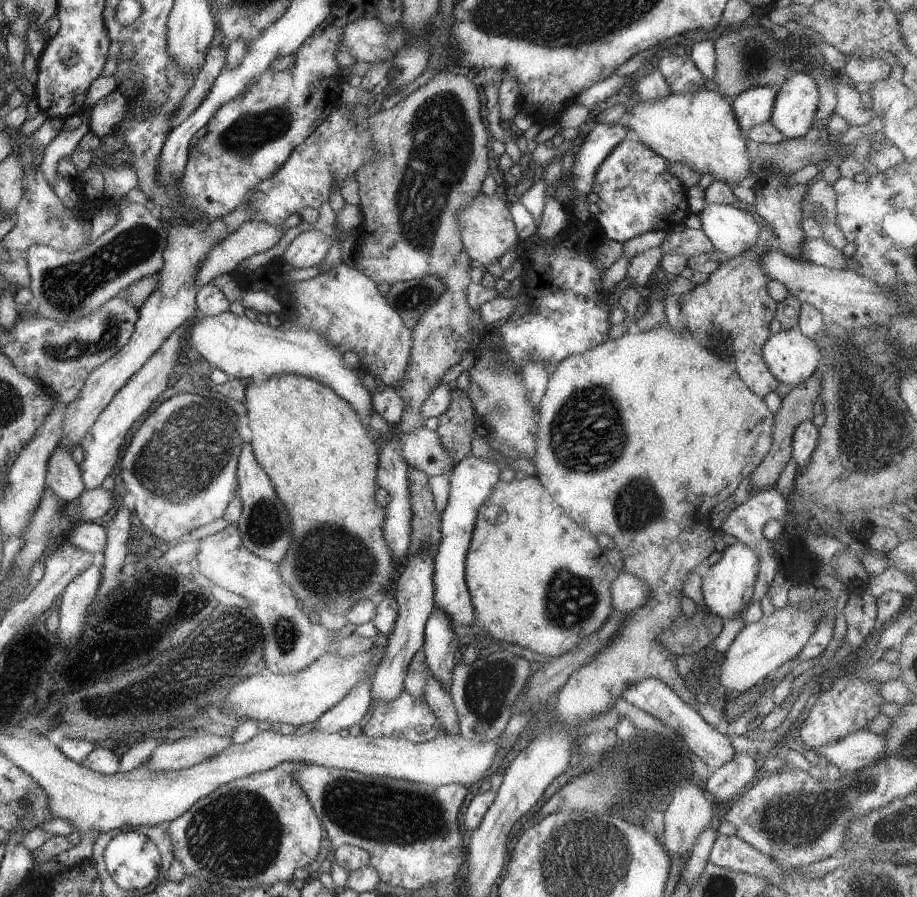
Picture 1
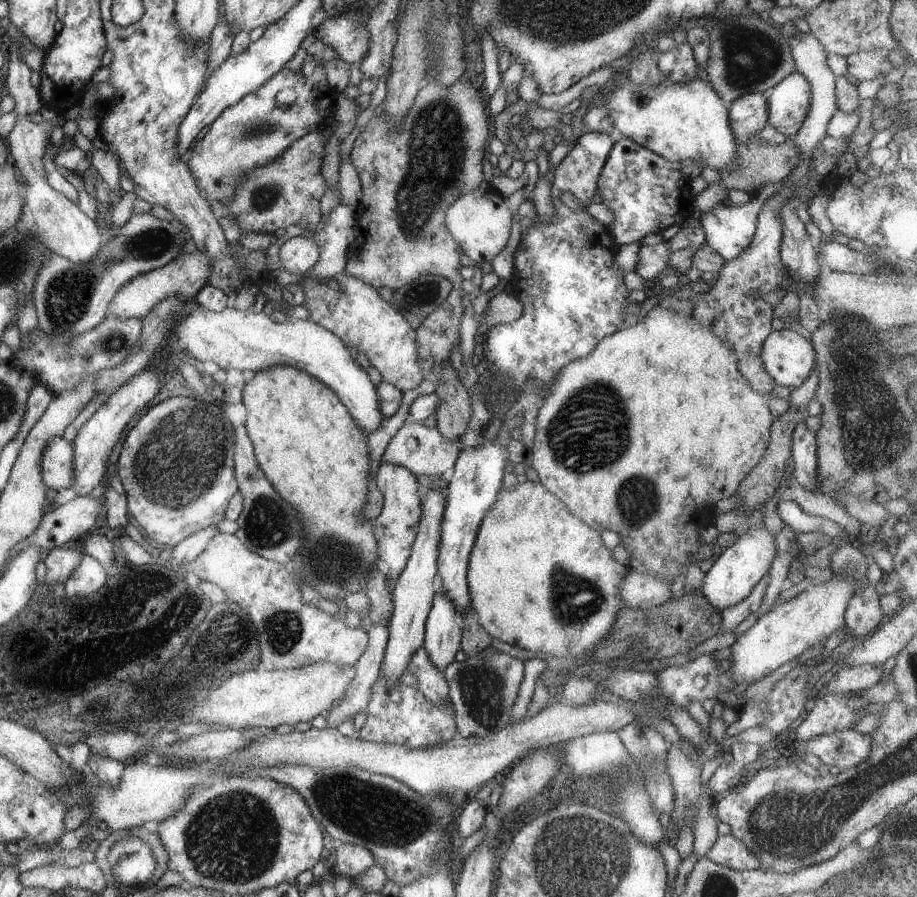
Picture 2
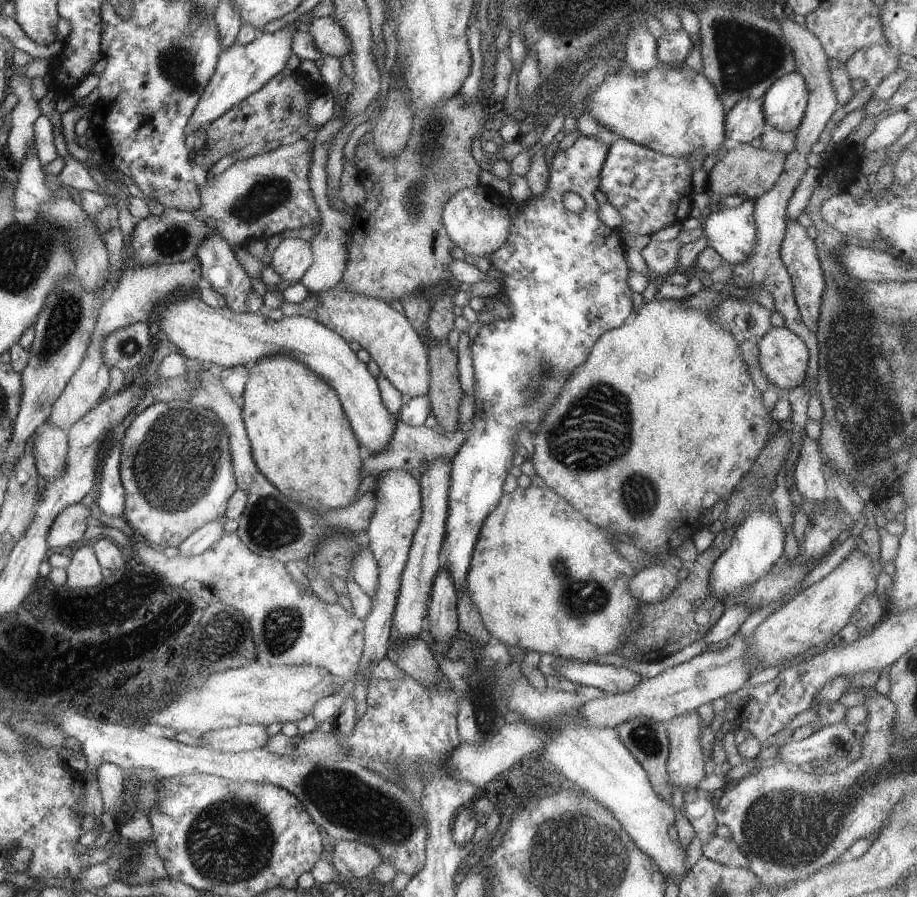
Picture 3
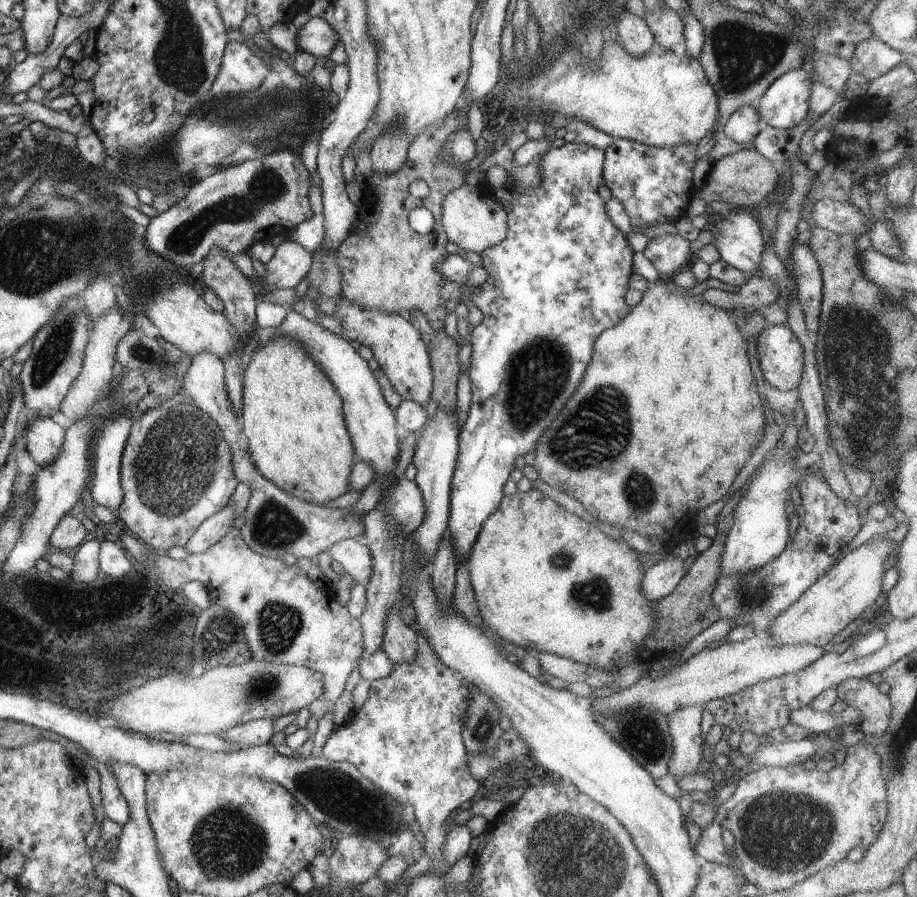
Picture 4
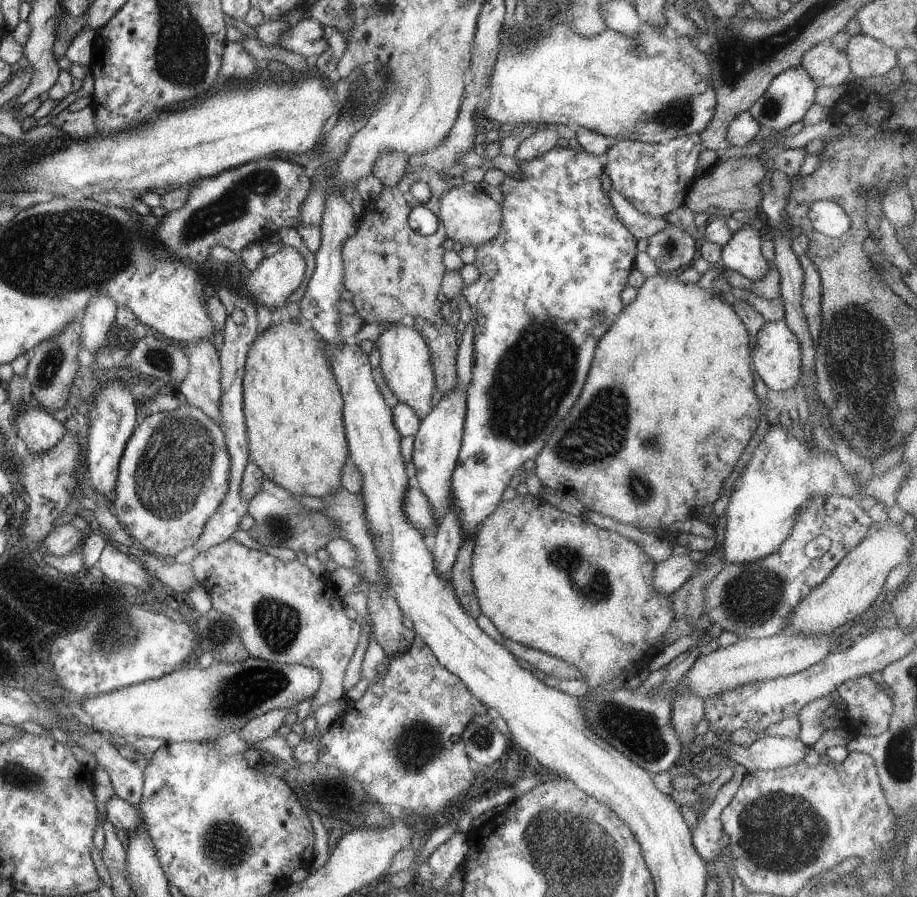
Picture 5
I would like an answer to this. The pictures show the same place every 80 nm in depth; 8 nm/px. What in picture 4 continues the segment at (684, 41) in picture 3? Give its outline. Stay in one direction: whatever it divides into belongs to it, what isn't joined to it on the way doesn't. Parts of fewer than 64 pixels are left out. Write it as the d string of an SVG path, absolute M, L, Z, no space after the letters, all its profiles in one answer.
M670 8L655 14L646 10L645 24L655 36L655 44L663 51L678 51L684 45L684 23Z

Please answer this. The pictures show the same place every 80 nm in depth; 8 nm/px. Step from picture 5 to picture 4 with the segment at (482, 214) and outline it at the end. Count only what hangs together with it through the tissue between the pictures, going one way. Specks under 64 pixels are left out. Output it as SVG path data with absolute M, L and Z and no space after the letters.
M464 183L460 188L447 194L442 202L440 222L449 242L454 242L462 250L476 252L502 242L508 234L507 214L496 198L493 189L485 186L474 186Z

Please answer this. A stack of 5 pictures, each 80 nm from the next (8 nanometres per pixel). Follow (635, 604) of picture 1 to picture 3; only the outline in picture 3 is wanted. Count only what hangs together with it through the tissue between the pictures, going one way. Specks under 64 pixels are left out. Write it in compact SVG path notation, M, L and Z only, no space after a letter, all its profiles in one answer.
M652 565L638 568L629 580L629 589L640 603L652 604L666 600L673 593L676 584L676 570L669 566Z

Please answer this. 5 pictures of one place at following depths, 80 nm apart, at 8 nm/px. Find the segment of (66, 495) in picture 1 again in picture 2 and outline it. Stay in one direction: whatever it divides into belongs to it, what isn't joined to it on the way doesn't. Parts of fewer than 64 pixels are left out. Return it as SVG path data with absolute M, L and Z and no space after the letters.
M64 437L53 438L43 450L42 478L49 493L69 489L75 479L73 446Z

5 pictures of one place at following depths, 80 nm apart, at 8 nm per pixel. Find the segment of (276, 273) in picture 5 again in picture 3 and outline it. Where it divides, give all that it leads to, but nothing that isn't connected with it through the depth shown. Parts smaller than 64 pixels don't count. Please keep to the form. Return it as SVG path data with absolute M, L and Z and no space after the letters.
M290 237L283 239L270 257L270 267L283 278L282 285L301 280L312 266L315 256L310 241Z

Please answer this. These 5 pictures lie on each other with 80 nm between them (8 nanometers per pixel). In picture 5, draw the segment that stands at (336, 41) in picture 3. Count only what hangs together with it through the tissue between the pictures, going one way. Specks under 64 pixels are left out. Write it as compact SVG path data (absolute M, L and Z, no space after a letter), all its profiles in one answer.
M312 18L299 20L296 26L291 27L280 38L280 46L306 58L312 58L312 64L328 45L325 28Z

